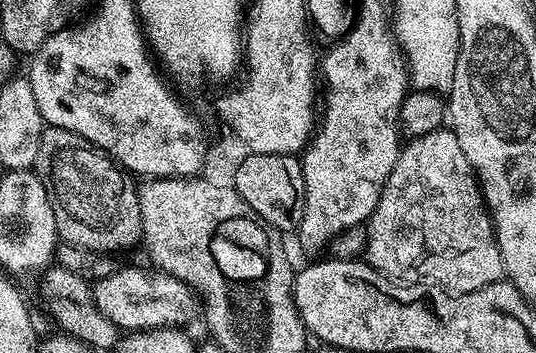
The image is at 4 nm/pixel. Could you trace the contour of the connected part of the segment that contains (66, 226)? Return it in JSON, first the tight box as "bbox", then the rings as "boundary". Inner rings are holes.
{"bbox":[33,126,143,255],"boundary":[[[57,126],[44,128],[41,147],[37,147],[37,159],[33,169],[35,173],[41,175],[46,184],[53,215],[56,217],[56,231],[64,242],[104,255],[123,253],[126,249],[131,249],[134,245],[138,246],[142,242],[143,228],[139,198],[132,196],[136,186],[123,183],[123,178],[115,173],[118,166],[111,157],[96,148],[93,142],[83,138],[81,134]]]}

